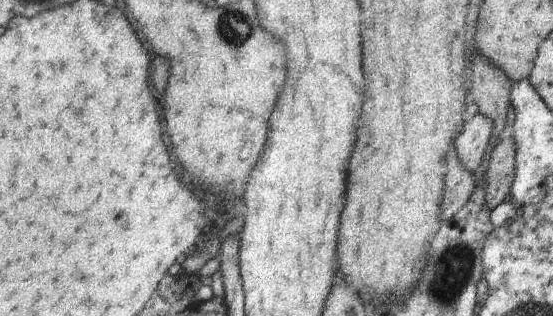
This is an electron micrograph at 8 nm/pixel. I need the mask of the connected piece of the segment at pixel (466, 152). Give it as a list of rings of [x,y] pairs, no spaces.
[[[477,113],[466,117],[454,146],[459,161],[467,171],[474,172],[481,165],[492,131],[492,120],[486,115]]]

